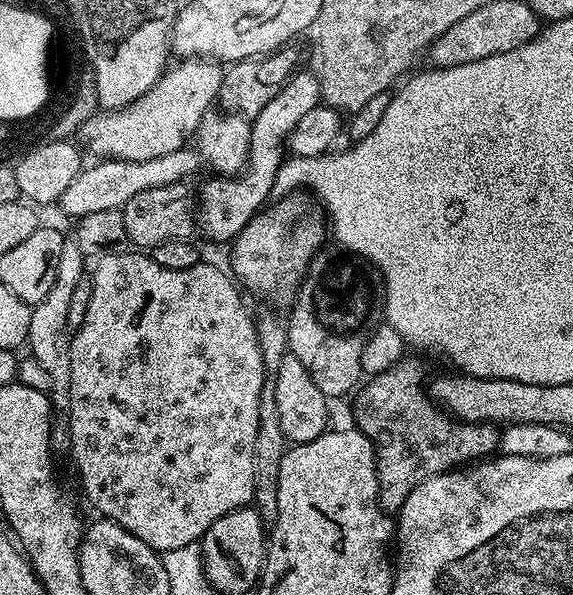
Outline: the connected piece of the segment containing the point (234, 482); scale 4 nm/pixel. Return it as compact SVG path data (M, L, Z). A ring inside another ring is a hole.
M129 252L106 253L94 264L98 264L94 269L92 266L91 303L87 307L83 327L76 329L69 342L71 387L67 416L71 458L77 464L85 497L101 512L98 514L131 531L135 539L143 539L147 547L162 555L175 548L198 544L207 527L215 523L215 519L223 519L223 515L244 509L252 502L255 491L255 435L259 425L259 395L267 383L267 370L259 347L254 314L245 310L238 282L226 270L225 274L221 265L198 263L184 271L171 271L167 267L159 267L159 263L155 263L152 256L144 252Z

